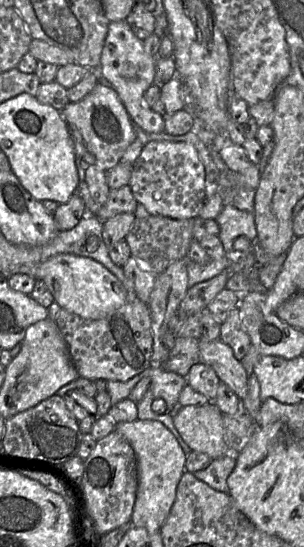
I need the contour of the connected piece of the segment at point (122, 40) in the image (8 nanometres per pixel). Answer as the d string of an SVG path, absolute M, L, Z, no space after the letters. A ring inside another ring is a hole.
M126 20L110 22L101 54L101 70L112 84L133 123L148 133L165 130L164 116L148 108L144 102L145 91L153 84L157 60L144 50L144 43L131 30Z

